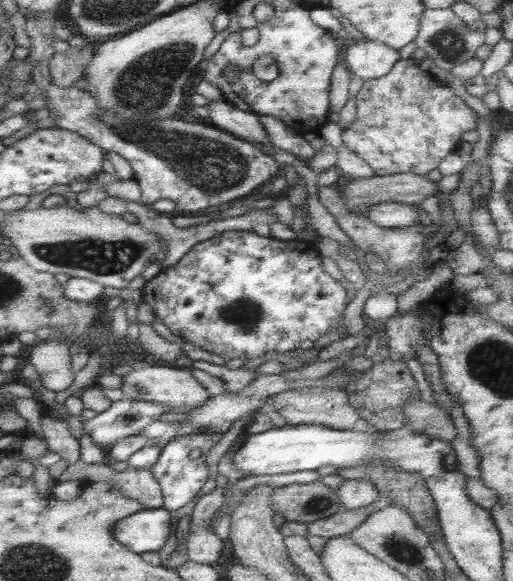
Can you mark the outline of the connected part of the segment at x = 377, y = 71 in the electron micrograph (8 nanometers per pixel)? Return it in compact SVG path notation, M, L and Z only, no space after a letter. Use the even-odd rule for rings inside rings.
M356 40L346 52L345 66L352 77L374 80L388 74L400 60L399 52L370 40Z

